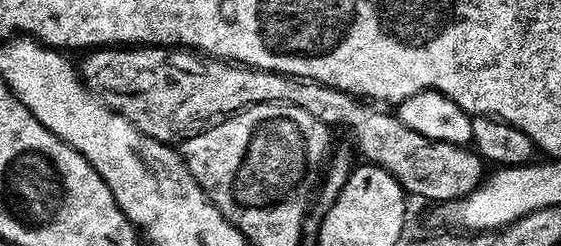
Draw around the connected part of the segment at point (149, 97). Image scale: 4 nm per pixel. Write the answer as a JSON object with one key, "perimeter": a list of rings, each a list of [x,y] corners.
{"perimeter":[[[97,48],[86,53],[84,58],[85,63],[80,63],[79,66],[82,82],[98,95],[106,106],[111,107],[116,114],[122,114],[128,122],[135,124],[135,128],[139,128],[139,132],[157,142],[172,143],[172,138],[179,137],[184,130],[192,131],[196,122],[208,123],[222,116],[240,114],[250,106],[262,106],[265,102],[285,102],[289,106],[303,108],[303,112],[311,112],[311,116],[315,116],[315,120],[319,120],[324,126],[346,126],[357,141],[358,152],[365,157],[362,159],[370,166],[382,166],[387,173],[395,176],[406,195],[418,194],[419,197],[433,202],[432,204],[451,203],[468,197],[479,189],[487,178],[486,163],[476,149],[427,140],[427,136],[419,136],[419,132],[407,128],[407,124],[403,124],[396,113],[384,114],[381,111],[384,109],[361,103],[352,94],[345,94],[342,90],[330,86],[321,86],[318,82],[312,82],[310,78],[292,78],[271,70],[255,70],[251,66],[202,56],[188,48]]]}

